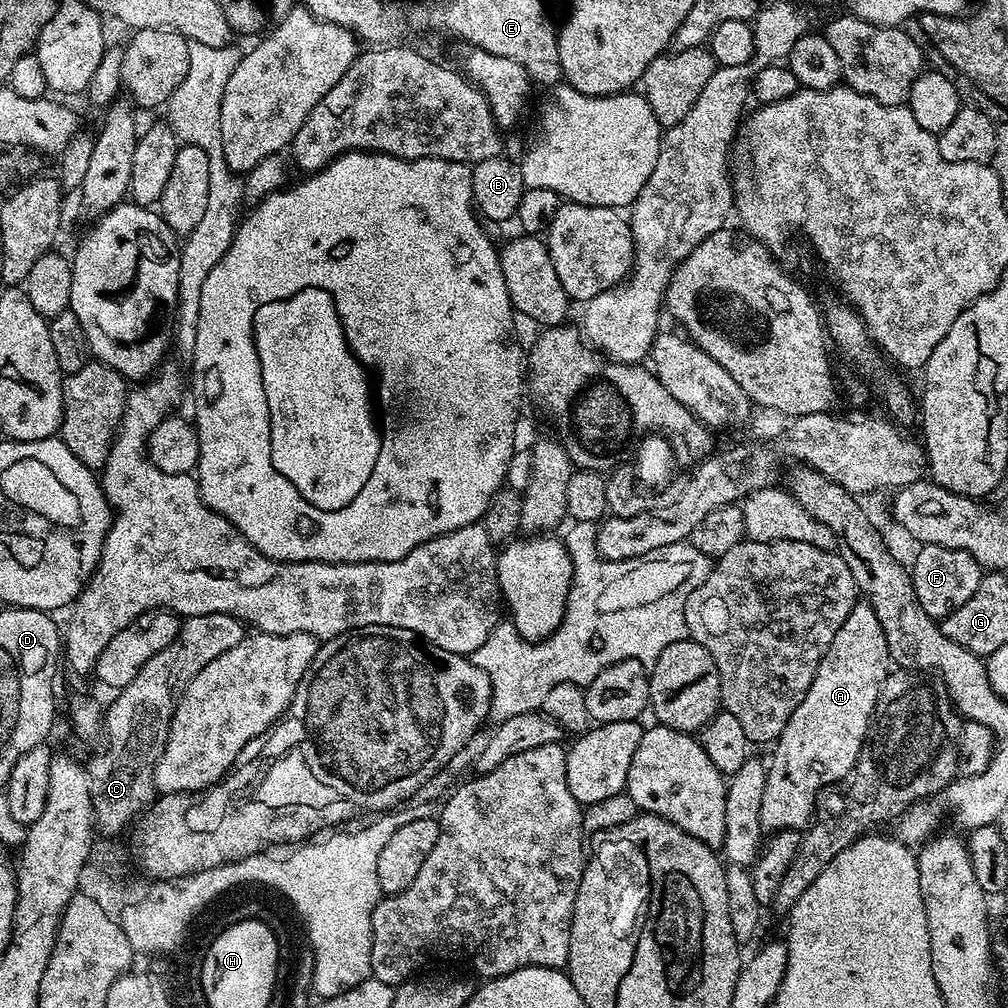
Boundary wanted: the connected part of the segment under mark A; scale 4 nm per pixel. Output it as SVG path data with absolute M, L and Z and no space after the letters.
M867 602L856 603L850 614L846 614L846 622L842 622L838 634L834 634L834 642L830 642L814 674L814 682L810 682L810 690L806 690L806 698L798 702L798 710L794 710L794 714L790 714L790 722L786 722L786 730L782 730L782 734L774 741L772 761L769 759L766 764L766 790L762 790L760 826L765 833L781 832L787 828L803 829L813 819L812 811L816 808L820 791L827 784L836 784L840 779L841 783L852 775L852 767L856 765L864 739L868 737L878 694L890 671L891 658L878 614Z

